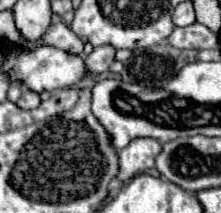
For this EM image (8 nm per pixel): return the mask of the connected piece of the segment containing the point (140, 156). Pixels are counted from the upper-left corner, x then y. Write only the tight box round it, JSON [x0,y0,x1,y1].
[118,138,160,182]

